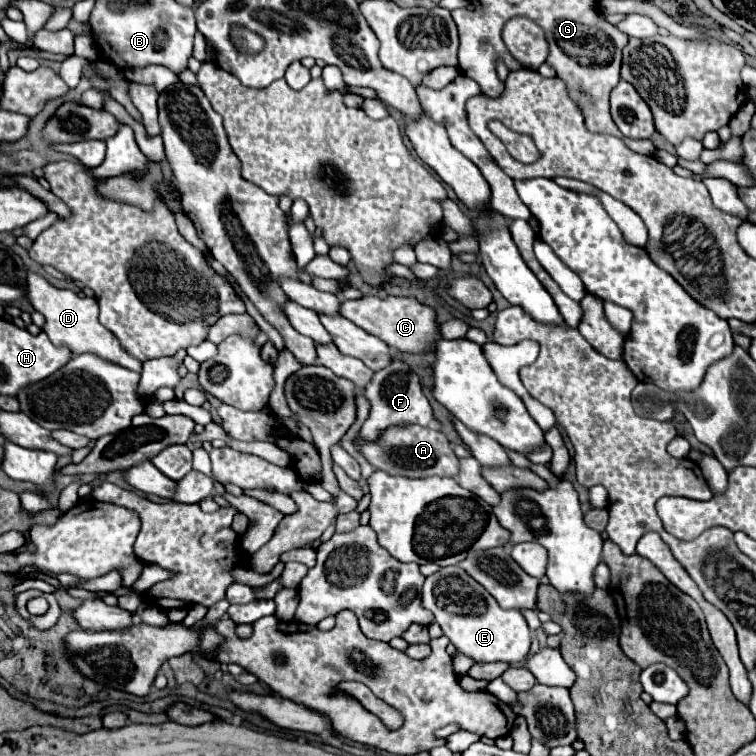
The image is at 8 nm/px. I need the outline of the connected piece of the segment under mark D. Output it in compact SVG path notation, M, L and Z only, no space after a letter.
M29 273L27 275L27 293L29 293L29 301L31 305L45 317L45 333L49 335L53 345L63 345L69 347L69 351L73 355L81 355L81 353L93 353L109 363L127 367L131 371L141 373L141 361L133 359L123 347L119 347L117 337L99 323L97 315L99 315L99 305L93 297L79 297L77 293L69 291L69 289L57 289L53 285L49 285L43 277Z

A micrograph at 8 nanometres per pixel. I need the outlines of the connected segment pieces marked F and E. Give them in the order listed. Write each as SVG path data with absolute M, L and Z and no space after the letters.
M397 359L389 367L377 371L373 377L373 383L369 383L369 387L365 387L363 393L371 403L371 413L359 431L359 435L363 439L377 439L381 429L391 427L391 425L419 423L419 425L427 427L433 421L433 409L423 393L423 387L419 383L419 375L405 361Z
M459 565L441 567L437 573L429 575L423 585L423 607L435 615L441 625L443 635L457 647L459 653L473 657L475 661L523 661L531 647L531 631L519 609L505 611L499 607L493 595L479 585L469 573Z

